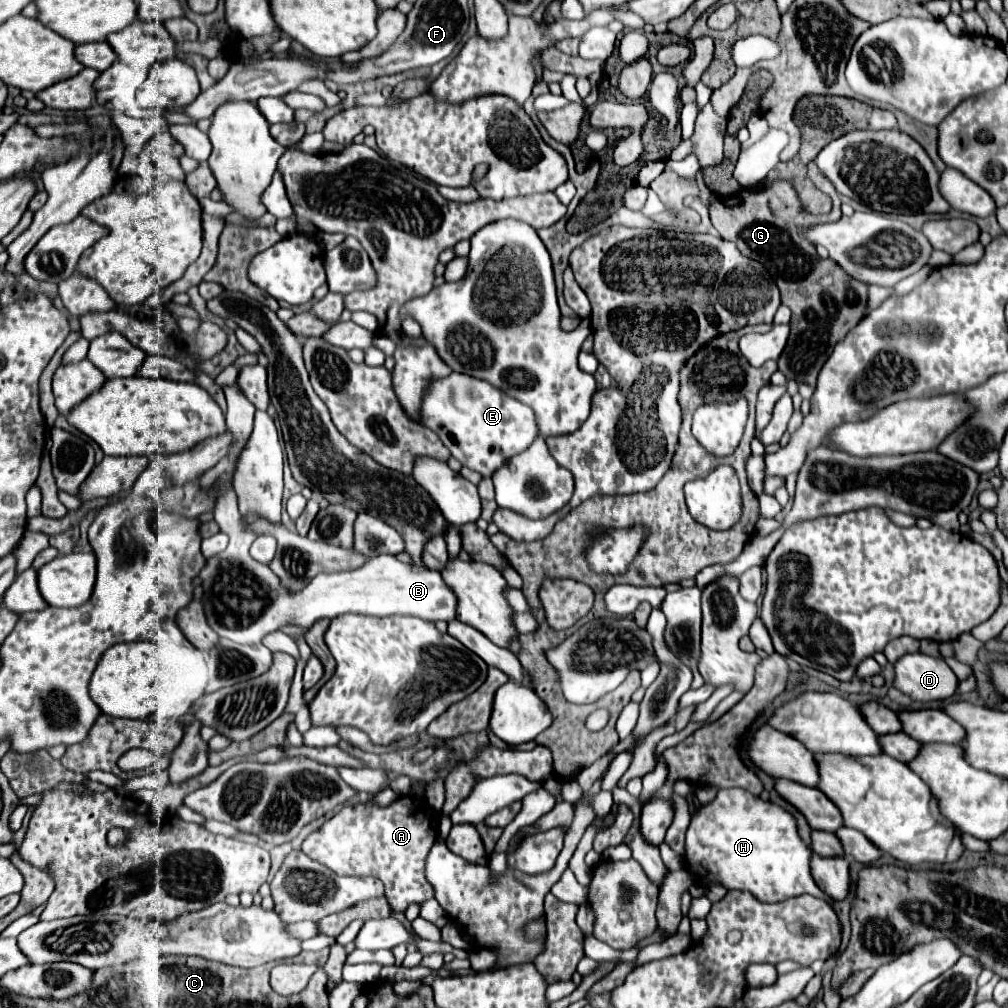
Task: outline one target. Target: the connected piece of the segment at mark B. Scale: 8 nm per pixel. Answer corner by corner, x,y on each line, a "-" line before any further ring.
231,487
223,489
217,507
215,521
221,531
229,537
229,545
223,553
207,559
207,565
199,573
203,579
203,607
211,629
229,641
241,645
253,645
263,635
277,631
279,627
293,623
311,627
317,619
339,617
343,613
363,615
411,615
423,621
453,621
455,615
455,593
443,583
441,573
433,569
411,567
395,559
395,555
375,555
363,563
363,567
341,573
319,573
303,591
289,595
277,575
263,563
257,563
249,555
253,543
253,531
243,523
237,509
237,495

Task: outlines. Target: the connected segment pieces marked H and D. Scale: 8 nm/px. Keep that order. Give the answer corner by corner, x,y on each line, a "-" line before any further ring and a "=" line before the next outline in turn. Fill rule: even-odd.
723,789
717,793
713,801
709,801
707,805
701,805
691,815
691,825
685,837
683,859
687,863
685,869
691,875
693,883
701,887
719,883
729,891
731,889
749,891
755,899
763,903
779,903
783,899
791,899
805,893
813,897
823,897
821,889
815,885
809,871
811,849
799,839
797,829
795,829
795,819
779,805
763,801
745,789
=
917,651
895,663
893,685
913,701
929,703
949,699
957,689
957,677
941,657

